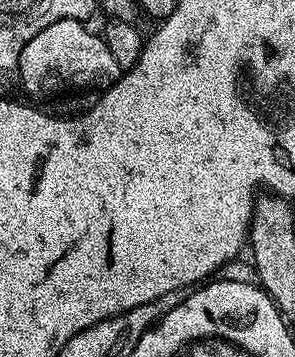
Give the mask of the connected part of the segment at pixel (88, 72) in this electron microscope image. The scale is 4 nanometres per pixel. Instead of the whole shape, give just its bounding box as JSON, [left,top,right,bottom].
[18,20,121,96]

